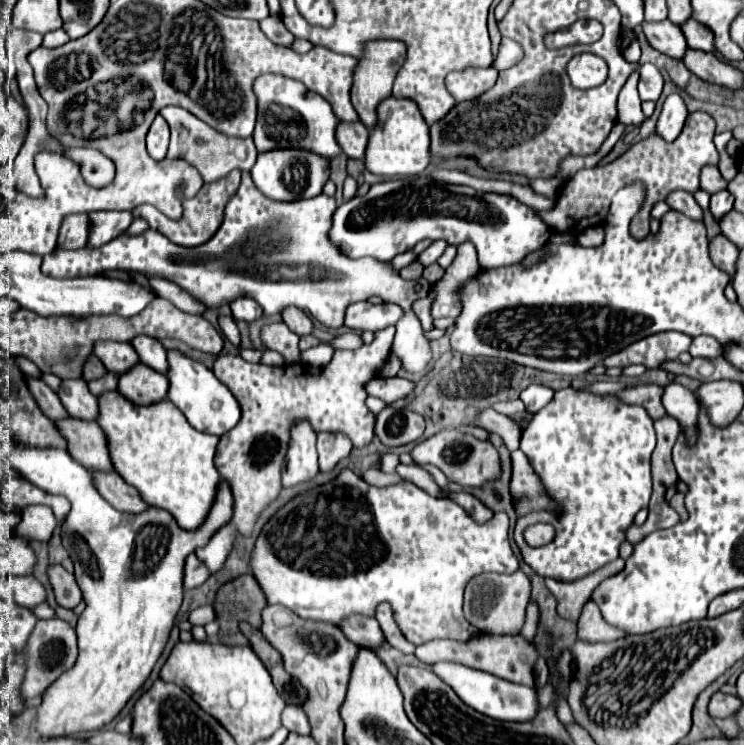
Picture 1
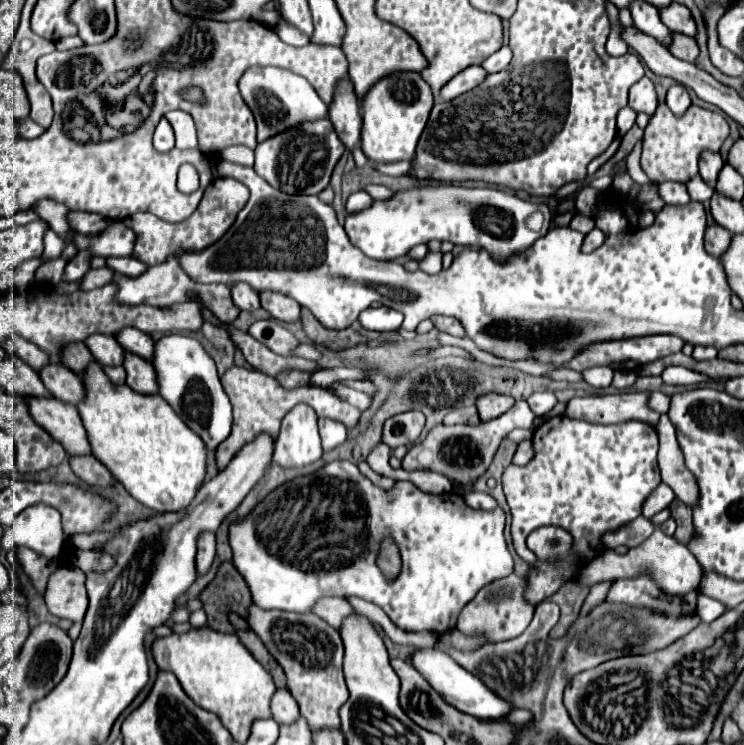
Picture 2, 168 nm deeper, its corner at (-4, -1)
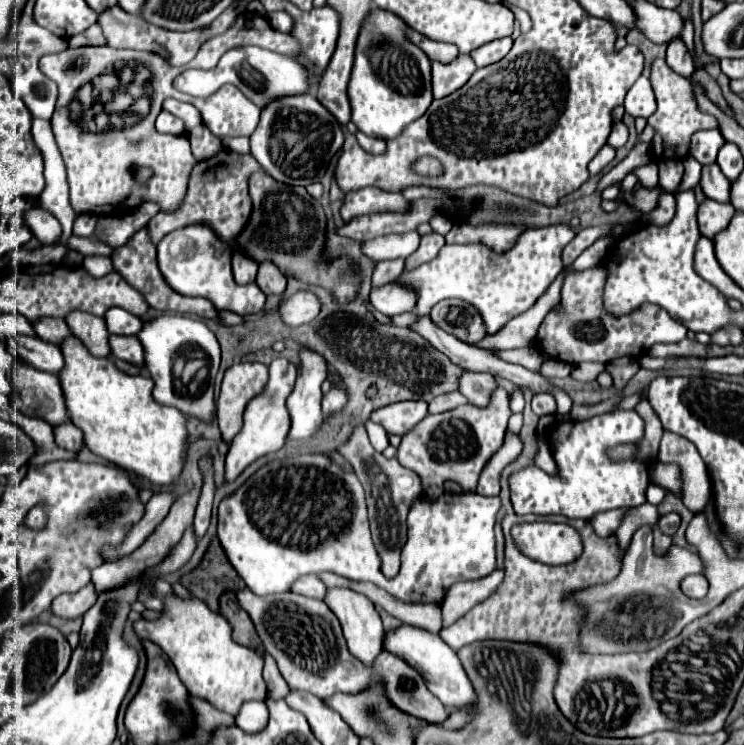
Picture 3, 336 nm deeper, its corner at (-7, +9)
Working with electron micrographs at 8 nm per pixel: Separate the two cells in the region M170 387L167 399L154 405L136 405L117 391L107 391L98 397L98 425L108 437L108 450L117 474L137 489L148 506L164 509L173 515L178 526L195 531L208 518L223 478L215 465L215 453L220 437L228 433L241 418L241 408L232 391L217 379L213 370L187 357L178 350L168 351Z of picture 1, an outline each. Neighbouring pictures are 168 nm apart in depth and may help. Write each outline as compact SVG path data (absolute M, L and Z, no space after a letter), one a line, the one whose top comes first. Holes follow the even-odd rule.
M178 350L168 351L168 363L167 377L170 387L167 399L178 407L194 429L221 437L238 424L241 418L240 404L232 391L217 379L213 370Z
M117 391L98 397L98 425L108 437L108 450L117 474L137 489L148 506L173 515L178 526L195 531L208 518L223 478L215 465L220 437L194 429L168 399L154 405L136 405Z

